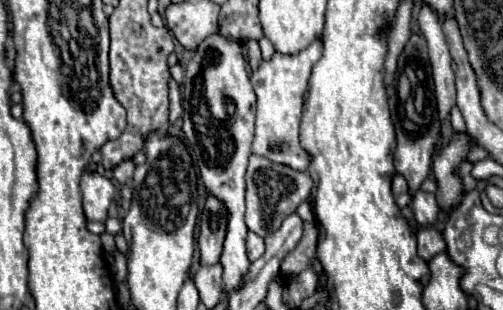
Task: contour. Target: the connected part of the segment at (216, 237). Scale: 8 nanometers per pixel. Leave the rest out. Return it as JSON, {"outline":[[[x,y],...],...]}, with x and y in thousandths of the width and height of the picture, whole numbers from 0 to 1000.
{"outline":[[[429,632],[410,639],[410,665],[398,697],[398,852],[429,852],[445,800],[445,761],[453,729],[453,677]]]}

